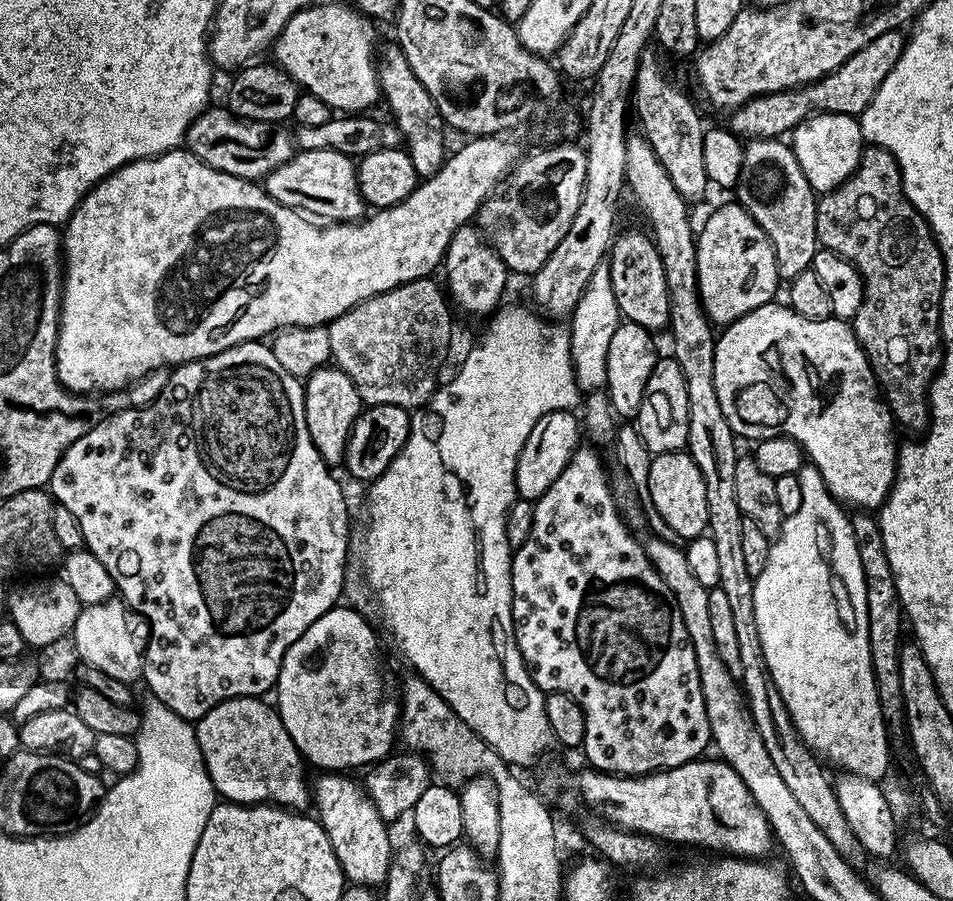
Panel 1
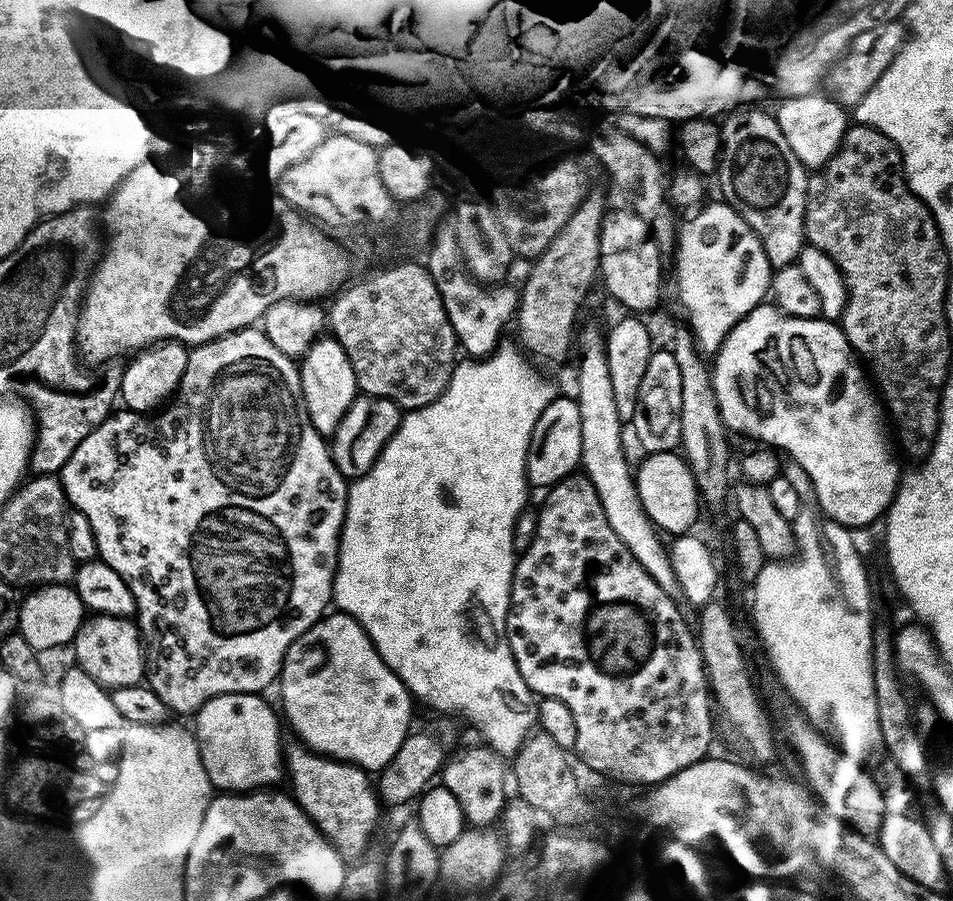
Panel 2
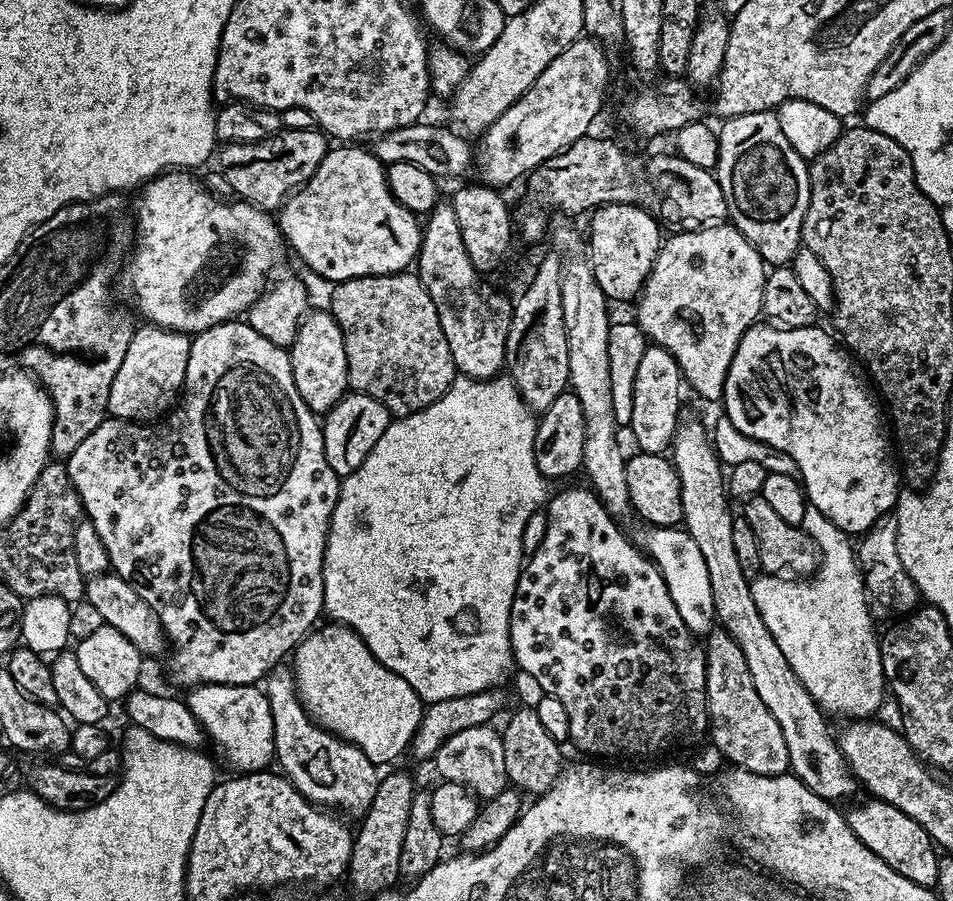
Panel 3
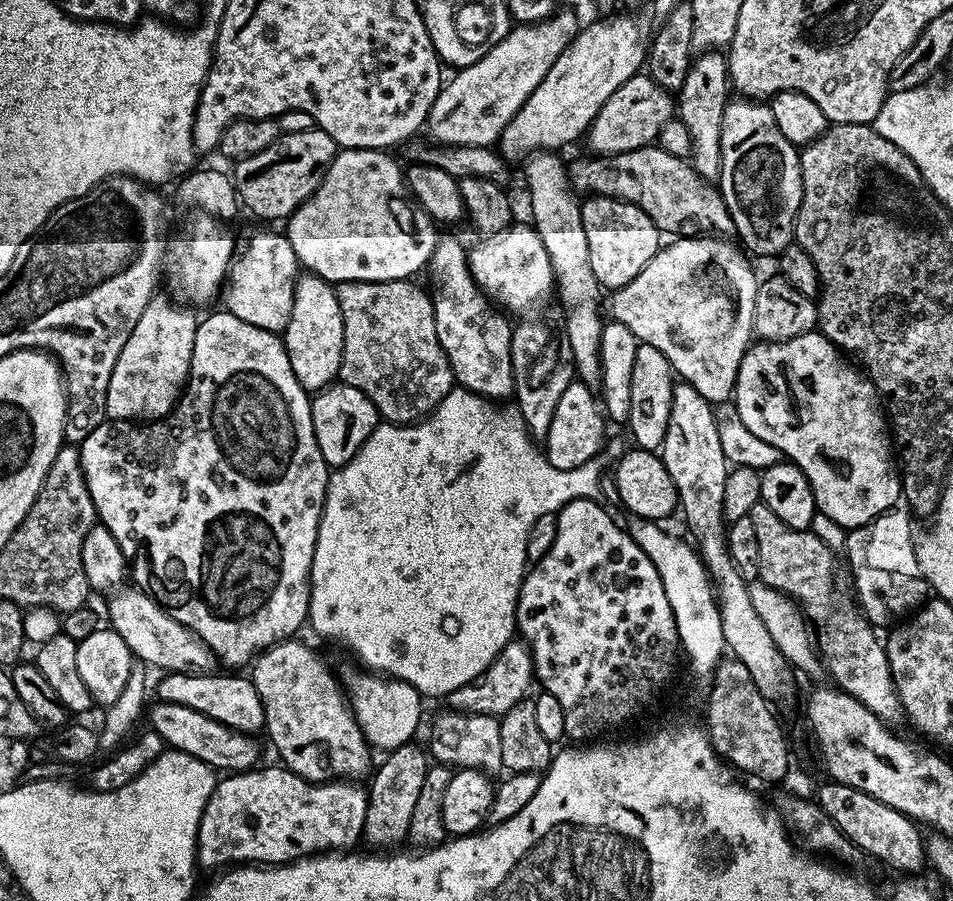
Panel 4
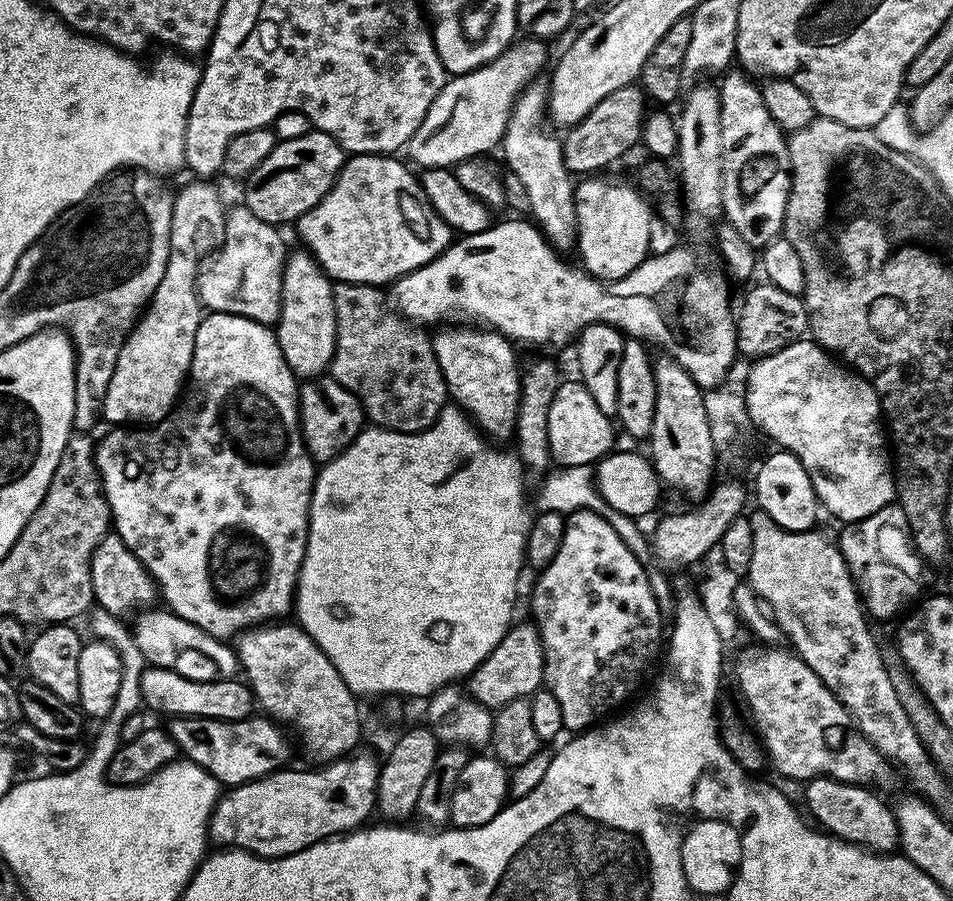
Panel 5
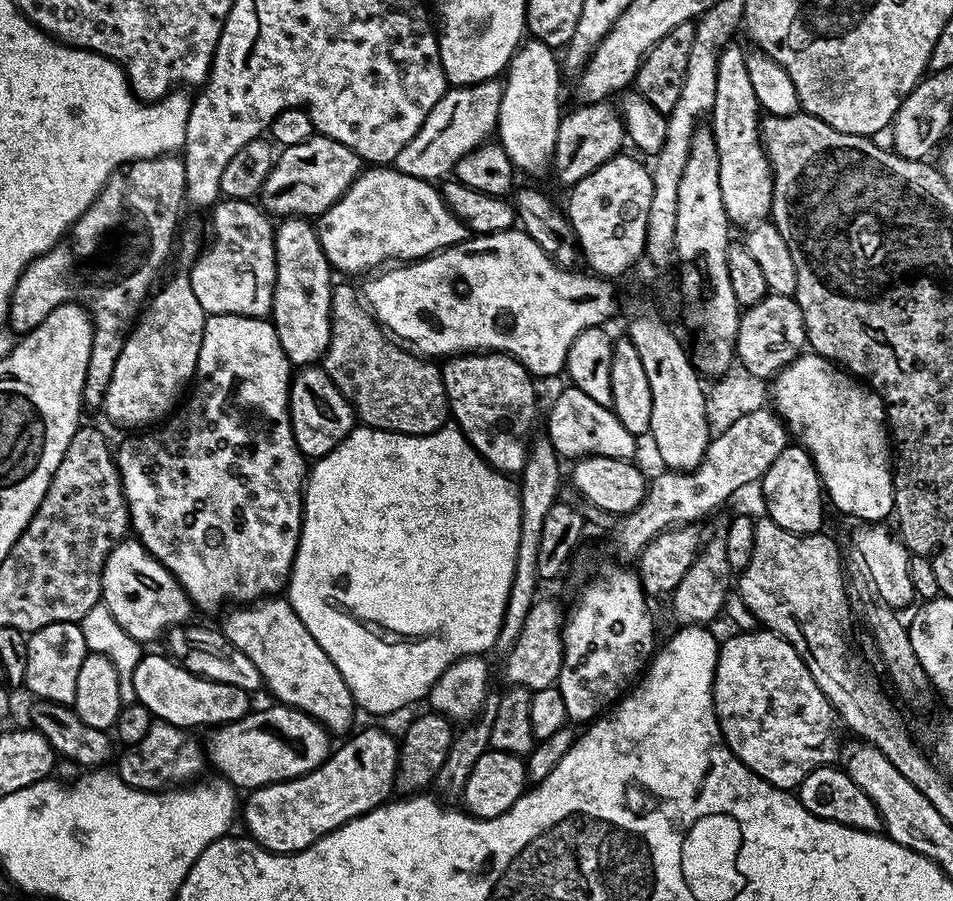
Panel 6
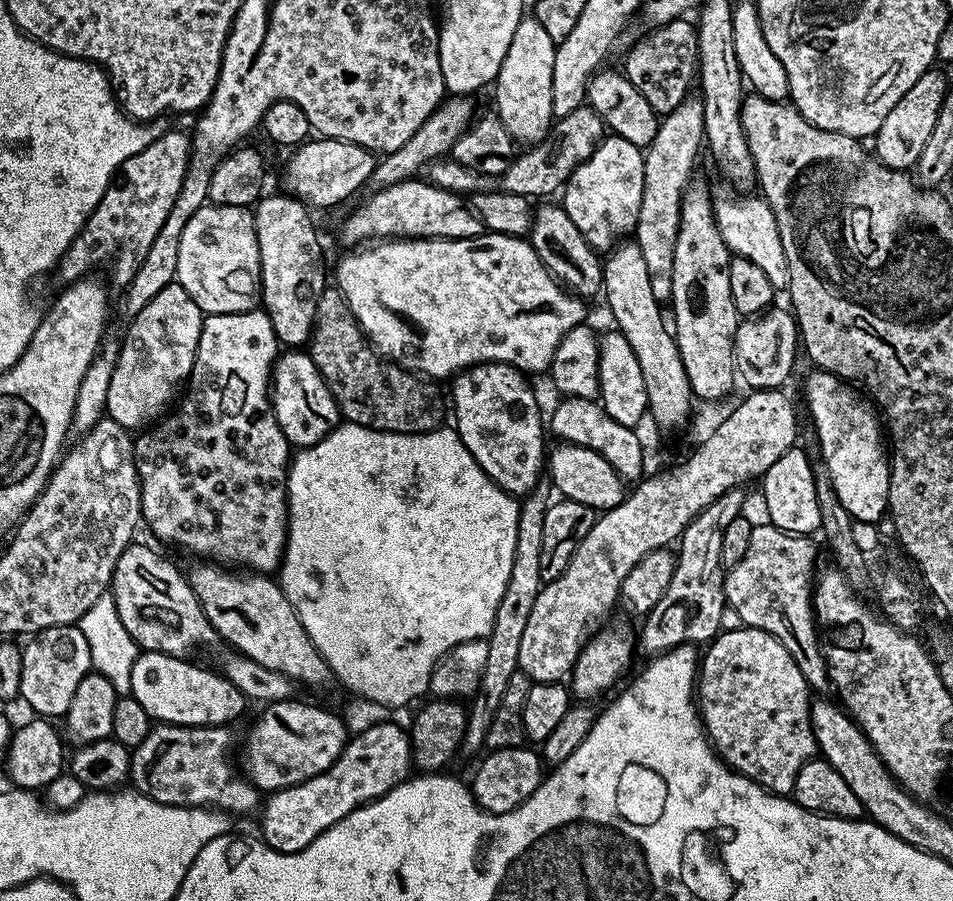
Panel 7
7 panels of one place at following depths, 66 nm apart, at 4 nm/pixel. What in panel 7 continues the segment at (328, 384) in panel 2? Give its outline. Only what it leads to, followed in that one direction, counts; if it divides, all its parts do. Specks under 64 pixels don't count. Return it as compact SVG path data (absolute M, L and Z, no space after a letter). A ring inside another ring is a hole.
M265 195L254 208L260 250L262 308L267 312L281 345L304 346L312 335L318 302L326 287L324 252L320 249L320 240L312 225L313 213L309 205L295 196L279 195Z

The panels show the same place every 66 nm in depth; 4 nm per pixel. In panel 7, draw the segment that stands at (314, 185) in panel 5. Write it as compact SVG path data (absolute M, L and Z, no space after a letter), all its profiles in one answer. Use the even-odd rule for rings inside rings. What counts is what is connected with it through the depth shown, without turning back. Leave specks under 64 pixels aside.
M312 138L299 145L284 168L284 188L287 195L316 208L332 208L348 200L356 191L363 189L373 174L378 161L377 153L366 150L345 140Z

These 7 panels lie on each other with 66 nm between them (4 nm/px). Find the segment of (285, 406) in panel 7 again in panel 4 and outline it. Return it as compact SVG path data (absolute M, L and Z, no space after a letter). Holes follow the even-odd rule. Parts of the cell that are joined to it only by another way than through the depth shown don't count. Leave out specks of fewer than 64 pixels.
M336 382L321 389L313 395L311 401L315 440L322 451L323 460L331 469L344 467L353 460L354 454L365 444L380 423L379 412L360 390L343 382Z

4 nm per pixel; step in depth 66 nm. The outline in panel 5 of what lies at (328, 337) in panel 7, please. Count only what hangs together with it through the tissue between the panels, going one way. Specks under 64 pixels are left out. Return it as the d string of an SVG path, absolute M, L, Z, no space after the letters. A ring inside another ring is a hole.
M337 283L337 284L336 284L336 285L335 285L335 287L333 287L333 289L332 289L332 297L333 297L333 298L334 298L334 314L335 314L335 315L336 315L336 349L335 349L335 350L334 350L334 354L333 354L333 355L332 355L332 363L331 363L331 365L330 365L330 376L331 376L331 377L332 377L332 378L333 378L333 379L335 379L335 380L337 380L337 382L338 382L338 383L340 383L340 384L341 384L341 385L342 385L342 387L345 387L345 388L346 388L346 390L348 390L348 391L350 391L350 392L352 392L352 393L353 393L353 395L355 395L355 396L356 396L356 397L357 397L357 399L359 399L359 400L360 400L360 404L361 404L361 406L362 406L362 408L363 408L363 410L364 410L364 414L365 414L365 417L367 417L367 419L368 419L368 420L369 420L369 421L371 421L371 423L372 423L372 424L373 424L373 425L375 425L375 427L378 427L378 428L389 428L389 429L390 429L390 430L394 430L394 431L395 431L395 432L421 432L421 431L422 431L422 430L426 430L426 429L427 429L427 428L428 428L428 427L430 427L430 426L431 426L431 425L432 425L432 424L433 424L433 423L434 423L434 421L436 421L436 420L437 420L437 419L438 419L438 417L439 417L439 416L440 416L440 412L441 412L441 411L442 411L442 409L444 409L444 407L445 407L445 406L446 406L446 405L447 405L447 404L448 404L448 403L449 403L449 400L450 400L450 397L449 397L449 394L448 394L448 387L447 387L447 386L446 386L446 378L445 378L445 377L444 377L444 375L443 375L443 374L442 374L442 370L441 370L441 369L440 369L440 367L439 367L439 366L438 366L438 362L437 362L437 361L436 361L436 355L435 355L435 354L434 354L434 350L433 350L433 349L432 349L432 336L431 336L431 335L429 335L429 333L427 333L427 334L426 334L426 333L424 333L424 332L427 332L427 331L425 331L425 329L424 329L424 328L423 328L423 327L420 327L420 326L417 326L417 325L416 325L416 324L415 324L415 323L413 323L413 321L411 321L411 320L409 320L409 319L407 319L407 318L405 318L405 317L403 317L403 316L401 316L401 315L400 315L400 313L399 313L399 311L396 311L396 310L393 310L393 309L392 309L392 308L391 308L391 307L390 307L390 304L389 304L389 301L388 301L388 300L387 300L387 299L386 299L386 296L385 296L385 300L386 300L386 301L384 301L384 296L383 296L383 294L382 294L382 293L380 293L380 292L383 292L383 291L381 291L381 289L380 289L380 288L379 288L379 287L377 287L377 285L374 285L374 284L342 284L342 283Z

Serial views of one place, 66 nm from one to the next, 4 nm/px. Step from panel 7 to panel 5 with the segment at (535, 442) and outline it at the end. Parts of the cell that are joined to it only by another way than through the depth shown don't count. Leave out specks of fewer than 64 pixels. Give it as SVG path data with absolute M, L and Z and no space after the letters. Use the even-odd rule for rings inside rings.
M444 326L437 332L440 333L432 336L432 349L446 378L449 397L464 409L481 433L487 434L496 442L511 441L516 435L522 377L522 364L520 366L516 361L517 345L487 326Z

